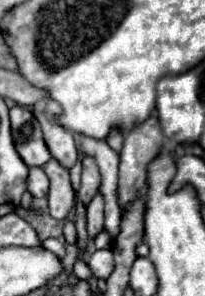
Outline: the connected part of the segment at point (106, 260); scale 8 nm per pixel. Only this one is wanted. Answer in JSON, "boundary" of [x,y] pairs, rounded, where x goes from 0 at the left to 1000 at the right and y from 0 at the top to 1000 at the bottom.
{"boundary":[[[483,841],[444,861],[434,875],[434,902],[454,916],[454,929],[473,943],[522,943],[551,909],[561,909],[561,875],[551,875],[551,848],[541,841]]]}

